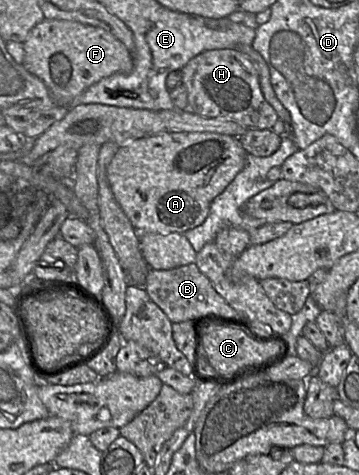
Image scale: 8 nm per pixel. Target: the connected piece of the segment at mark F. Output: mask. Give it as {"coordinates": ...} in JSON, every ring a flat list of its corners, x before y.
{"coordinates":[[44,18,23,42,24,67,39,77,55,105,72,106,74,99,102,78,133,69,133,57,126,46,107,30,76,21]]}

